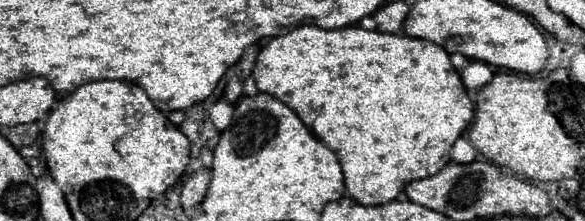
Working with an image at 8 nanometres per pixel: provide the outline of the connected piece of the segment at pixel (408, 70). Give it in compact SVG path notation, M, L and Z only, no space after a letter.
M299 25L293 31L289 31L287 35L273 37L271 43L260 50L252 74L256 83L259 81L259 87L257 88L260 92L269 93L269 95L277 97L279 101L283 101L285 105L289 105L303 119L303 123L307 127L311 127L313 133L317 137L321 137L321 141L339 157L339 161L343 165L343 173L345 173L345 187L351 193L351 197L361 201L363 205L377 205L381 201L393 201L397 197L397 193L409 181L429 177L429 175L437 175L443 169L443 165L449 161L453 143L466 130L474 116L473 104L467 95L467 91L465 91L463 79L451 67L449 53L445 49L441 49L439 45L429 43L425 39L405 37L401 33L385 35L381 31L367 31L359 25L337 27L337 29L323 29L323 27L317 27L317 25Z

